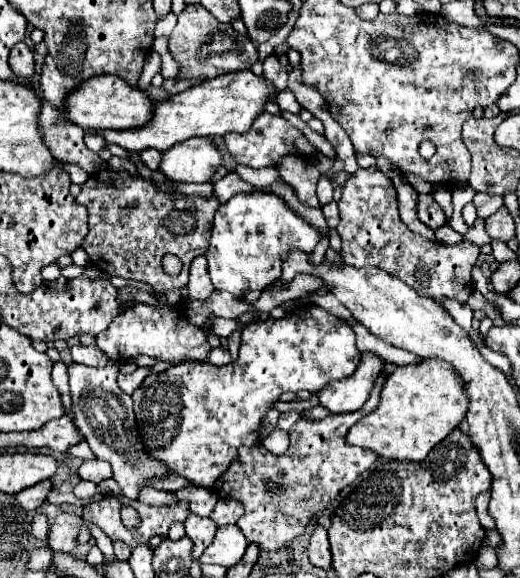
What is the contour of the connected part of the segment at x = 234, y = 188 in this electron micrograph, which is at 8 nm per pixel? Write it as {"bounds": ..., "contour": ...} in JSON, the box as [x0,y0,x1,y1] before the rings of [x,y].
{"bounds":[213,172,253,204],"contour":[[[229,172],[227,176],[223,176],[221,180],[217,180],[213,184],[213,194],[219,198],[221,204],[239,192],[253,192],[253,186],[245,180],[241,180],[235,172]]]}

